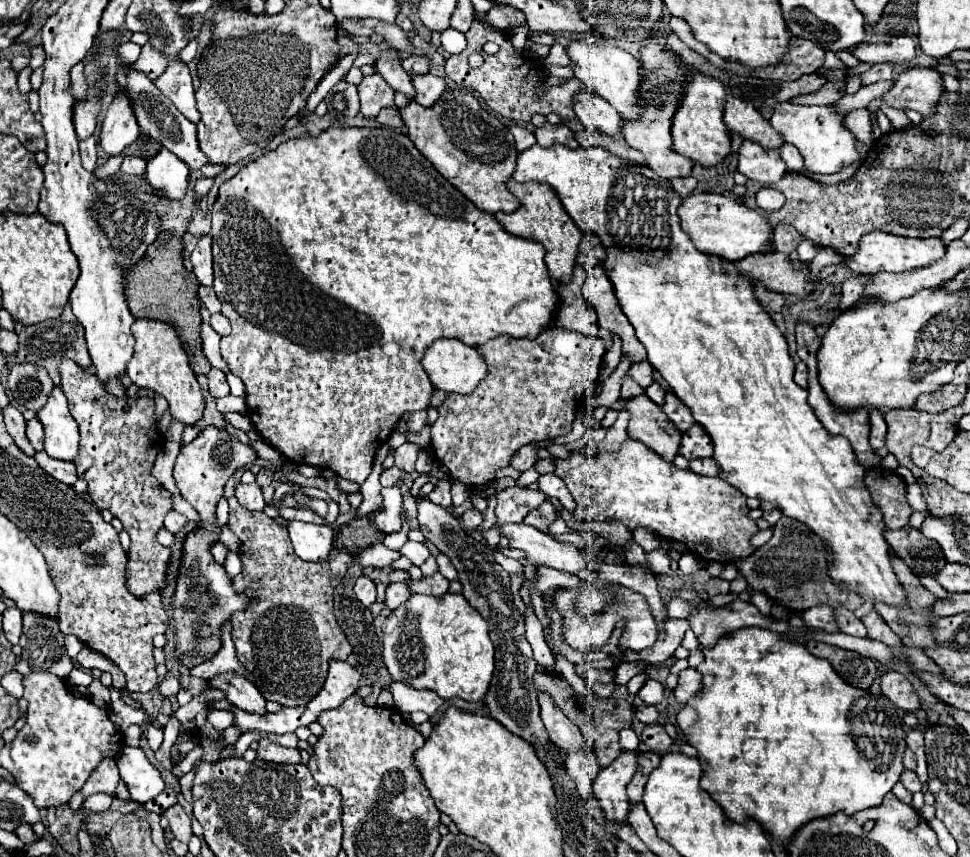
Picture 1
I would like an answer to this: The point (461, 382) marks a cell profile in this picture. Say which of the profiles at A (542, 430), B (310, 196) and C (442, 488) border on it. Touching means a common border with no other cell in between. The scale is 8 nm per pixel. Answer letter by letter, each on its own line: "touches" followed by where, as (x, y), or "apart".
A: touches (481, 380)
B: touches (429, 347)
C: apart

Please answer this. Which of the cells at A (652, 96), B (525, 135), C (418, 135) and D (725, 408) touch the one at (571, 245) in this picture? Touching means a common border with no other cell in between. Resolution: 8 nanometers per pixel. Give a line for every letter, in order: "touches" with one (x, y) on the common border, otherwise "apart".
A: apart
B: apart
C: touches (515, 197)
D: touches (557, 197)

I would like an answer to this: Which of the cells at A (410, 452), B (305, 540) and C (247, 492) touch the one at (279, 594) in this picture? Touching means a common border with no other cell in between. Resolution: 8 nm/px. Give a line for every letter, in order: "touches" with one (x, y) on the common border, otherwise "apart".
A: apart
B: touches (301, 557)
C: touches (243, 506)

